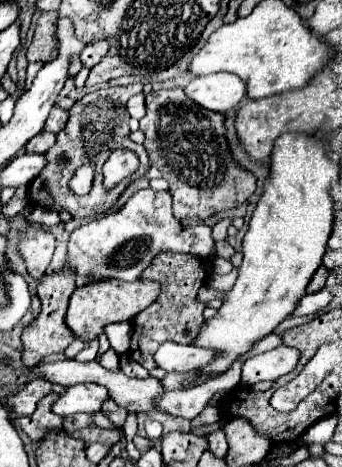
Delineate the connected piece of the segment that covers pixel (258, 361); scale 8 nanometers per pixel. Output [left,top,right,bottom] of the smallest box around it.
[241,347,299,385]

